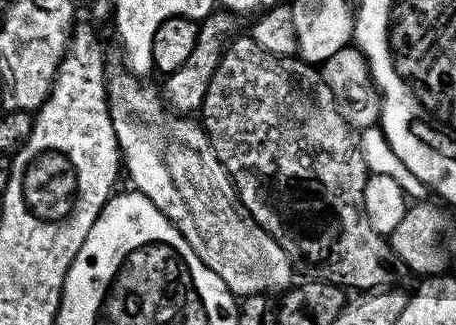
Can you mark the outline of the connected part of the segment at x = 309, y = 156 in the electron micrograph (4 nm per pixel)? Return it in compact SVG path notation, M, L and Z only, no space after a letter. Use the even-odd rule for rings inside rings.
M251 37L239 39L230 38L225 50L222 53L218 68L215 69L214 77L207 88L206 96L199 112L199 122L204 127L207 137L210 139L211 149L215 157L225 170L228 171L231 181L235 185L237 195L242 205L247 209L249 216L265 230L275 242L288 253L294 264L310 263L309 271L314 280L323 283L333 283L342 289L354 287L354 292L368 293L378 289L389 289L394 285L401 285L407 276L405 262L398 257L391 246L390 240L380 235L375 229L371 229L371 221L367 221L367 213L363 205L363 193L365 183L370 177L370 172L365 171L367 156L361 151L359 135L351 126L350 120L344 115L341 116L339 100L333 91L325 84L320 70L314 64L306 63L300 57L292 55L276 55L263 49L262 45L256 43Z

